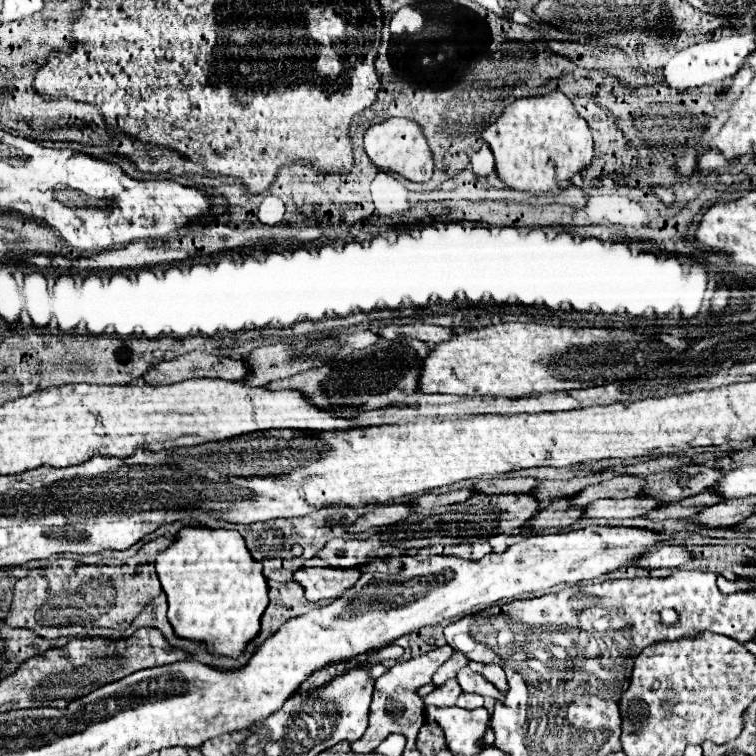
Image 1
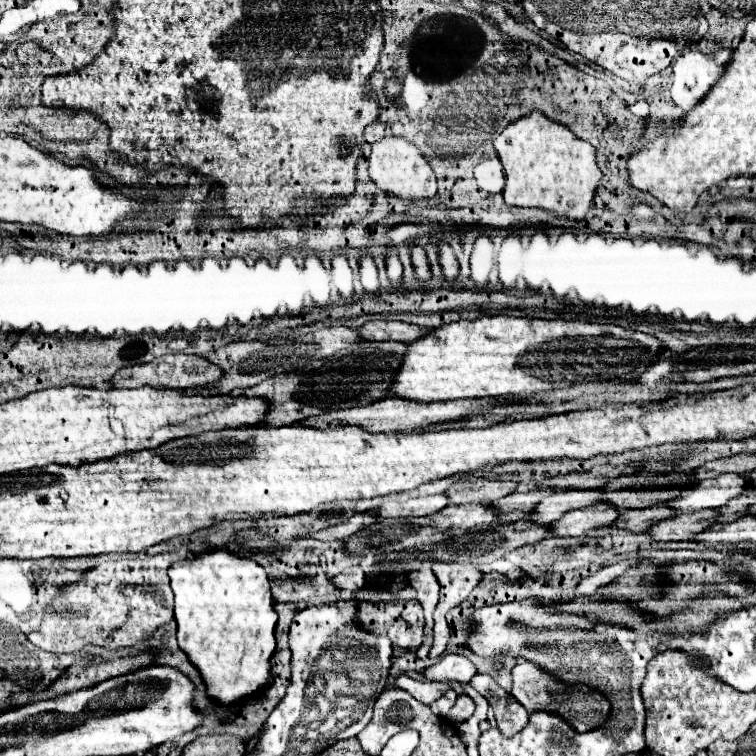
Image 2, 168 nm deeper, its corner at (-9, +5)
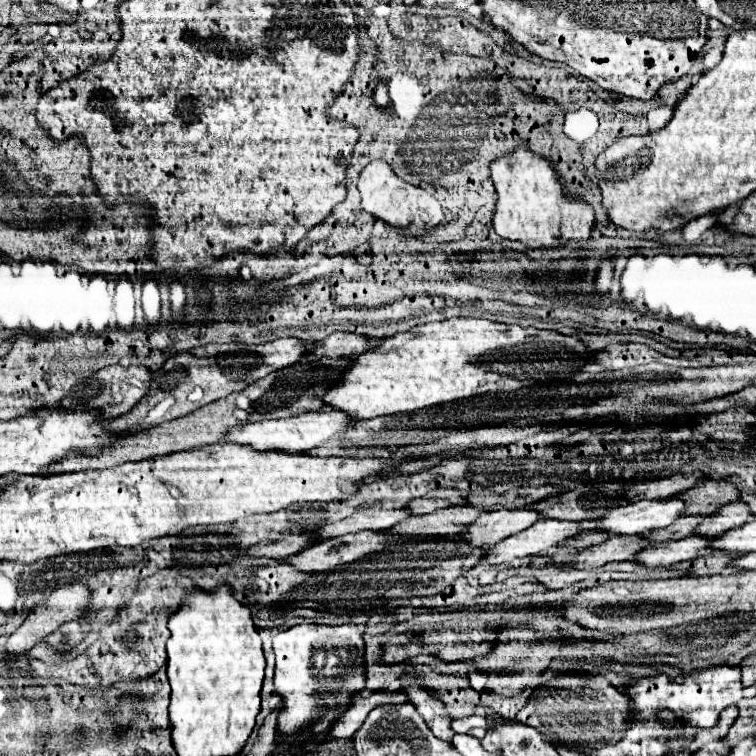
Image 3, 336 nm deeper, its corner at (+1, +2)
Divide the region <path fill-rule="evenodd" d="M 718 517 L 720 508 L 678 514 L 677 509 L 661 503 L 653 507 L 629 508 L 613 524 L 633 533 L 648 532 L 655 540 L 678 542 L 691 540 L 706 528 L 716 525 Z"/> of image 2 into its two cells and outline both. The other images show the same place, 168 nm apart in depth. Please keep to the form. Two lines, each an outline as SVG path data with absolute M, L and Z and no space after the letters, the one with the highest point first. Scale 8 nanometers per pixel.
M665 503L653 507L644 505L641 508L629 508L613 524L622 530L641 533L647 532L655 523L665 521L668 518L676 516L676 514L678 514L678 510L668 507Z
M720 508L694 511L689 514L676 514L676 516L655 523L648 533L659 541L683 541L691 540L706 528L716 525L716 519L720 517Z

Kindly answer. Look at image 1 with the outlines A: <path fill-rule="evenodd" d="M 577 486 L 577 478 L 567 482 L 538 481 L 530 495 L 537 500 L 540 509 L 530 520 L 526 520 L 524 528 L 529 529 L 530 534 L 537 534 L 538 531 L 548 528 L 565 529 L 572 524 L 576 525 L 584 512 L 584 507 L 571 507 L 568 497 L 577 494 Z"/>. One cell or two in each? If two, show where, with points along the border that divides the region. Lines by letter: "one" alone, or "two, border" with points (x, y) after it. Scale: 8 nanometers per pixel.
A: two, border (567, 499), (560, 497), (547, 507), (540, 509)

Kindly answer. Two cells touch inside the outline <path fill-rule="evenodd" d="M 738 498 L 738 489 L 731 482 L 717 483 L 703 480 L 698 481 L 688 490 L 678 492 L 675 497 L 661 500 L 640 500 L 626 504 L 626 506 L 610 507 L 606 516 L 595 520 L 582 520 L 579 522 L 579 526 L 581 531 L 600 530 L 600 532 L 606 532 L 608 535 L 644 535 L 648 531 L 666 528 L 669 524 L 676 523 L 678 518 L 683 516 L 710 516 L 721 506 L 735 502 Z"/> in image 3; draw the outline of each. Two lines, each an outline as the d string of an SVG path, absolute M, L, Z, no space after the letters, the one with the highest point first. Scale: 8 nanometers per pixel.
M703 480L688 490L678 492L675 497L685 502L684 516L706 517L714 514L721 506L735 502L739 492L731 482Z
M671 497L661 500L640 500L631 502L626 506L610 507L608 514L602 518L582 520L579 522L581 531L600 530L608 535L644 535L644 533L656 529L666 528L669 524L676 523L678 518L685 515L685 502L679 497Z

